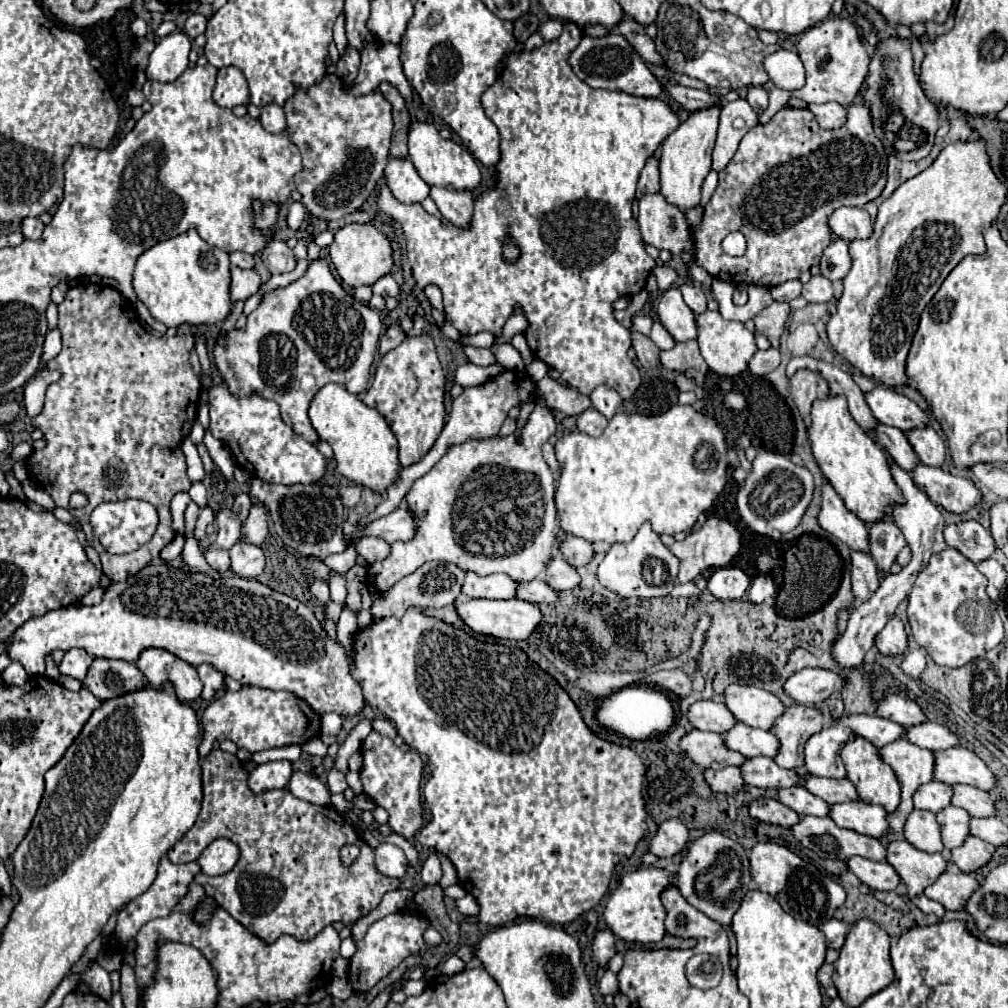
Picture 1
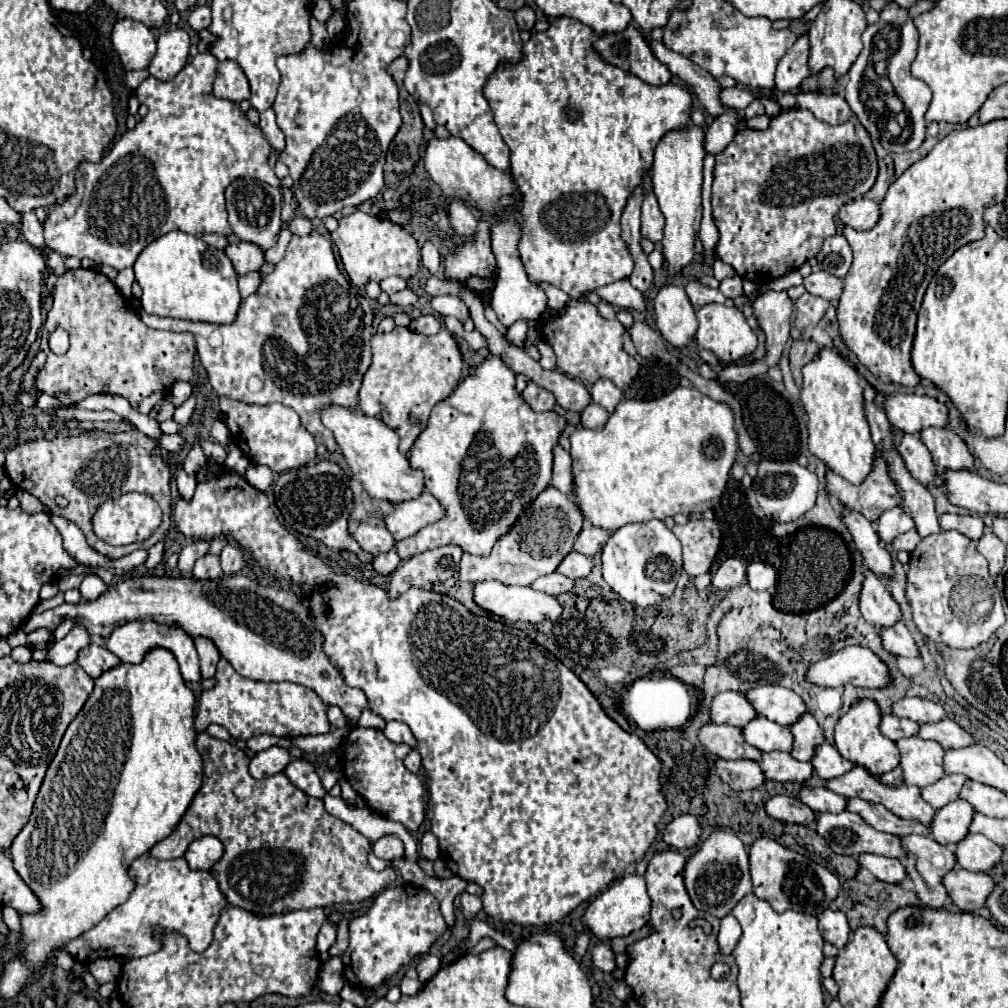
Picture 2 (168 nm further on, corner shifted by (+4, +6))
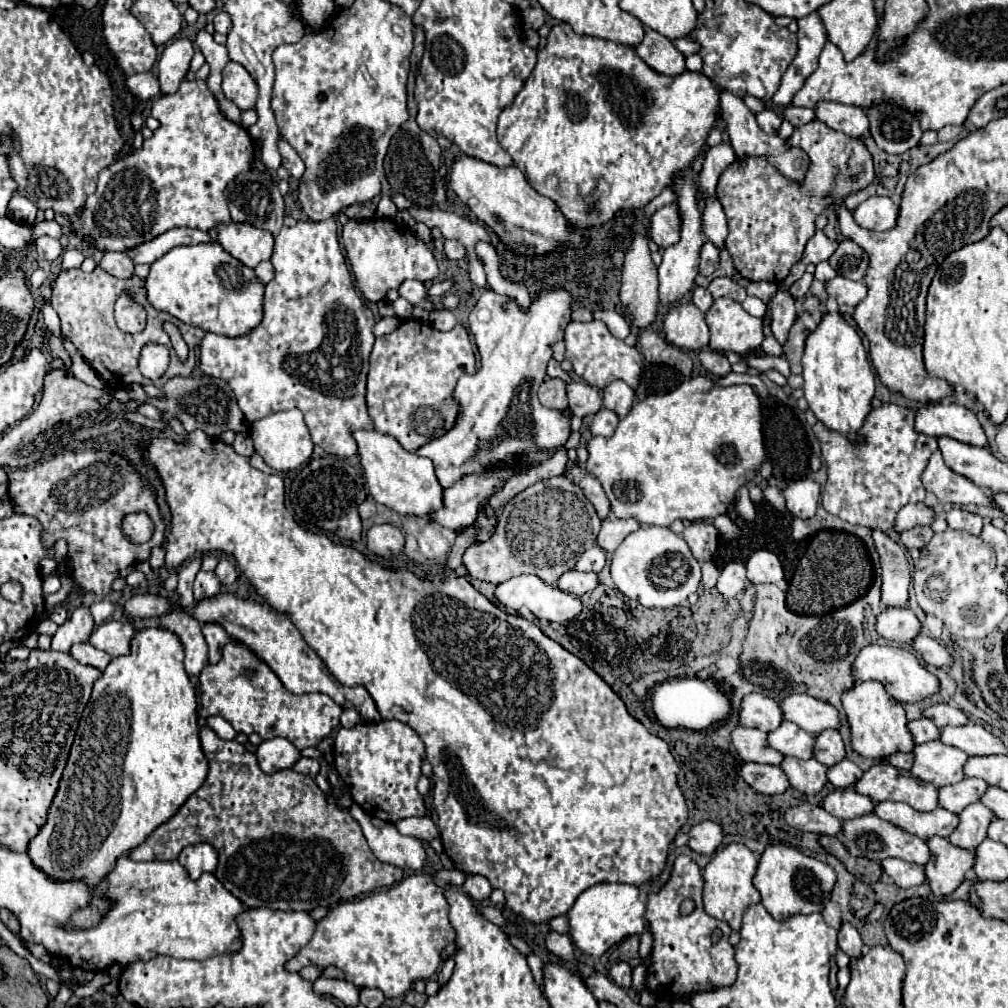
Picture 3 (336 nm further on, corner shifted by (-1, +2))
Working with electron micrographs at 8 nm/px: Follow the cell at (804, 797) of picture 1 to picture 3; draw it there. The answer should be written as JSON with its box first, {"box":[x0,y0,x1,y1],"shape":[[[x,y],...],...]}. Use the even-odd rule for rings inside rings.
{"box":[823,787,875,821],"shape":[[[853,787],[835,789],[823,801],[823,809],[831,815],[837,815],[841,821],[855,819],[861,815],[869,815],[875,809],[875,801],[867,795],[857,793]]]}

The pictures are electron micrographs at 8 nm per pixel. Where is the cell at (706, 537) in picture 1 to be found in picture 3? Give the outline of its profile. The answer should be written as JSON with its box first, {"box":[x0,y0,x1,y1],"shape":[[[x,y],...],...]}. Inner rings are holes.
{"box":[683,521,719,561],"shape":[[[695,521],[695,523],[691,523],[689,527],[685,527],[683,539],[687,541],[687,545],[691,547],[693,555],[695,555],[699,561],[707,561],[707,559],[711,559],[711,557],[715,555],[715,551],[717,551],[719,535],[717,535],[717,529],[715,529],[711,523]]]}

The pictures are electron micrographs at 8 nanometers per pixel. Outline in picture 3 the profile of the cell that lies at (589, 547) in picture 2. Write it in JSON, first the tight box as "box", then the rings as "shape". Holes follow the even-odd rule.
{"box":[597,515,641,555],"shape":[[[609,515],[603,521],[603,525],[601,525],[601,531],[599,531],[599,537],[597,537],[597,545],[611,555],[623,543],[623,539],[629,533],[637,531],[639,527],[641,525],[639,525],[639,521],[635,517],[631,517],[631,519],[617,519],[617,517]]]}

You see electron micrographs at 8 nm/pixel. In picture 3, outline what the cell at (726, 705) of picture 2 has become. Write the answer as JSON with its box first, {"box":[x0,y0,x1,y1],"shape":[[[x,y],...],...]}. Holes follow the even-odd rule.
{"box":[739,693,783,733],"shape":[[[753,693],[743,699],[739,721],[745,727],[755,727],[765,733],[771,733],[781,725],[783,711],[775,699],[761,693]]]}

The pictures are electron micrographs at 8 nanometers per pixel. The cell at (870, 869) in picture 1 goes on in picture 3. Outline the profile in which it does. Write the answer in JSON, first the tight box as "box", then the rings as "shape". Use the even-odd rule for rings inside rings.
{"box":[881,859,927,887],"shape":[[[883,859],[881,867],[899,887],[915,887],[915,885],[925,883],[927,879],[923,867],[903,861],[903,859]]]}

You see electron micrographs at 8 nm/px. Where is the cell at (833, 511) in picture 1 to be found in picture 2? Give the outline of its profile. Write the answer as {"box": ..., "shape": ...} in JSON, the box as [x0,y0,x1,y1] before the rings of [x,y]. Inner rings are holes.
{"box":[840,507,892,579],"shape":[[[848,507],[842,509],[840,519],[846,525],[846,529],[850,531],[850,535],[856,543],[856,549],[862,553],[866,567],[884,579],[890,577],[892,575],[892,555],[886,547],[880,545],[874,525],[868,519],[864,519],[864,515],[860,515],[858,511],[852,511]]]}

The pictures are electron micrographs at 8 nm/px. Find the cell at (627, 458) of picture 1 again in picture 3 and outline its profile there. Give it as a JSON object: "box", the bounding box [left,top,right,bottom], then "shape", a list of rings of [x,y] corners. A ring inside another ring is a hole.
{"box":[585,373,767,527],"shape":[[[699,373],[671,393],[649,395],[637,401],[629,415],[619,421],[613,437],[593,437],[587,445],[589,459],[585,469],[601,481],[613,507],[611,513],[619,519],[637,517],[641,525],[663,527],[669,527],[675,519],[715,519],[727,511],[737,489],[751,481],[765,463],[767,453],[761,427],[761,399],[751,385],[721,387],[709,375]]]}

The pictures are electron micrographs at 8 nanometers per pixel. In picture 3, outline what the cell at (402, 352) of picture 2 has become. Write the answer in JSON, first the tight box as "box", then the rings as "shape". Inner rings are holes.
{"box":[367,319,475,451],"shape":[[[405,319],[393,333],[377,337],[369,355],[367,407],[375,429],[395,437],[407,451],[417,451],[421,445],[445,435],[459,415],[453,393],[457,379],[475,371],[473,343],[461,323],[451,331],[437,331],[429,323]]]}

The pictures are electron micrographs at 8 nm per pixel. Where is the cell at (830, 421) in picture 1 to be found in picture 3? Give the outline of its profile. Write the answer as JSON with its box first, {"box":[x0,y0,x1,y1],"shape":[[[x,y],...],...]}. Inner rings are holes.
{"box":[803,313,875,439],"shape":[[[825,313],[819,325],[807,335],[803,353],[803,391],[809,401],[809,409],[829,429],[857,439],[857,427],[861,427],[865,415],[871,411],[871,399],[875,393],[875,379],[867,361],[867,351],[855,327],[851,327],[841,313]]]}

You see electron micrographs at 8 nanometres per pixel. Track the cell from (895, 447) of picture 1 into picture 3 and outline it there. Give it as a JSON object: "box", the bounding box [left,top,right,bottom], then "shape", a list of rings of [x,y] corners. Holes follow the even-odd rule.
{"box":[923,451,997,507],"shape":[[[935,451],[929,459],[929,465],[923,473],[923,487],[929,493],[935,493],[939,501],[953,505],[985,505],[985,507],[997,507],[993,501],[993,493],[987,489],[977,487],[967,477],[951,471],[941,451]]]}

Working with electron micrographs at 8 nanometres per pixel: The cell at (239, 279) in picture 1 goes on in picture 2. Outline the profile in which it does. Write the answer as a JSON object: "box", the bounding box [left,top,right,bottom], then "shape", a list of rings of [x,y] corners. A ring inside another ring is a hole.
{"box":[226,243,264,277],"shape":[[[230,243],[230,247],[226,249],[226,255],[230,257],[238,277],[244,277],[252,271],[260,271],[262,263],[264,263],[264,253],[260,251],[260,247],[252,245],[252,243]]]}

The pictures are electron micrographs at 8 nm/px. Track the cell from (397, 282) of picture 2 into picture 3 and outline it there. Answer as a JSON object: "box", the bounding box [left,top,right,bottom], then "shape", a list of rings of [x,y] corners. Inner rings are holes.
{"box":[399,281,433,311],"shape":[[[405,281],[401,287],[399,287],[399,293],[403,299],[407,299],[411,305],[417,305],[425,311],[433,311],[433,301],[429,299],[427,295],[427,287],[425,283],[421,281]]]}

